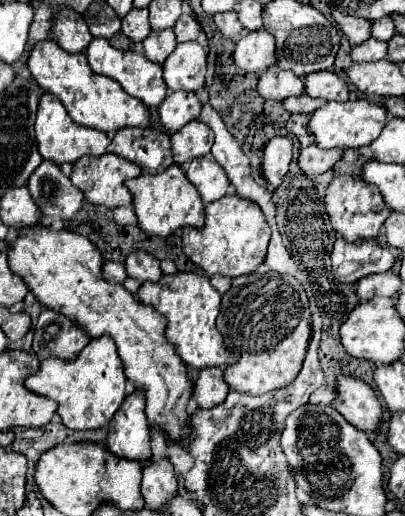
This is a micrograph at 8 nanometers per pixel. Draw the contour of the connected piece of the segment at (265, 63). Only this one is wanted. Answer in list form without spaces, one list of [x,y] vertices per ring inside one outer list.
[[[256,30],[244,36],[234,50],[234,62],[246,72],[262,74],[276,64],[276,44],[274,36],[266,30]]]

